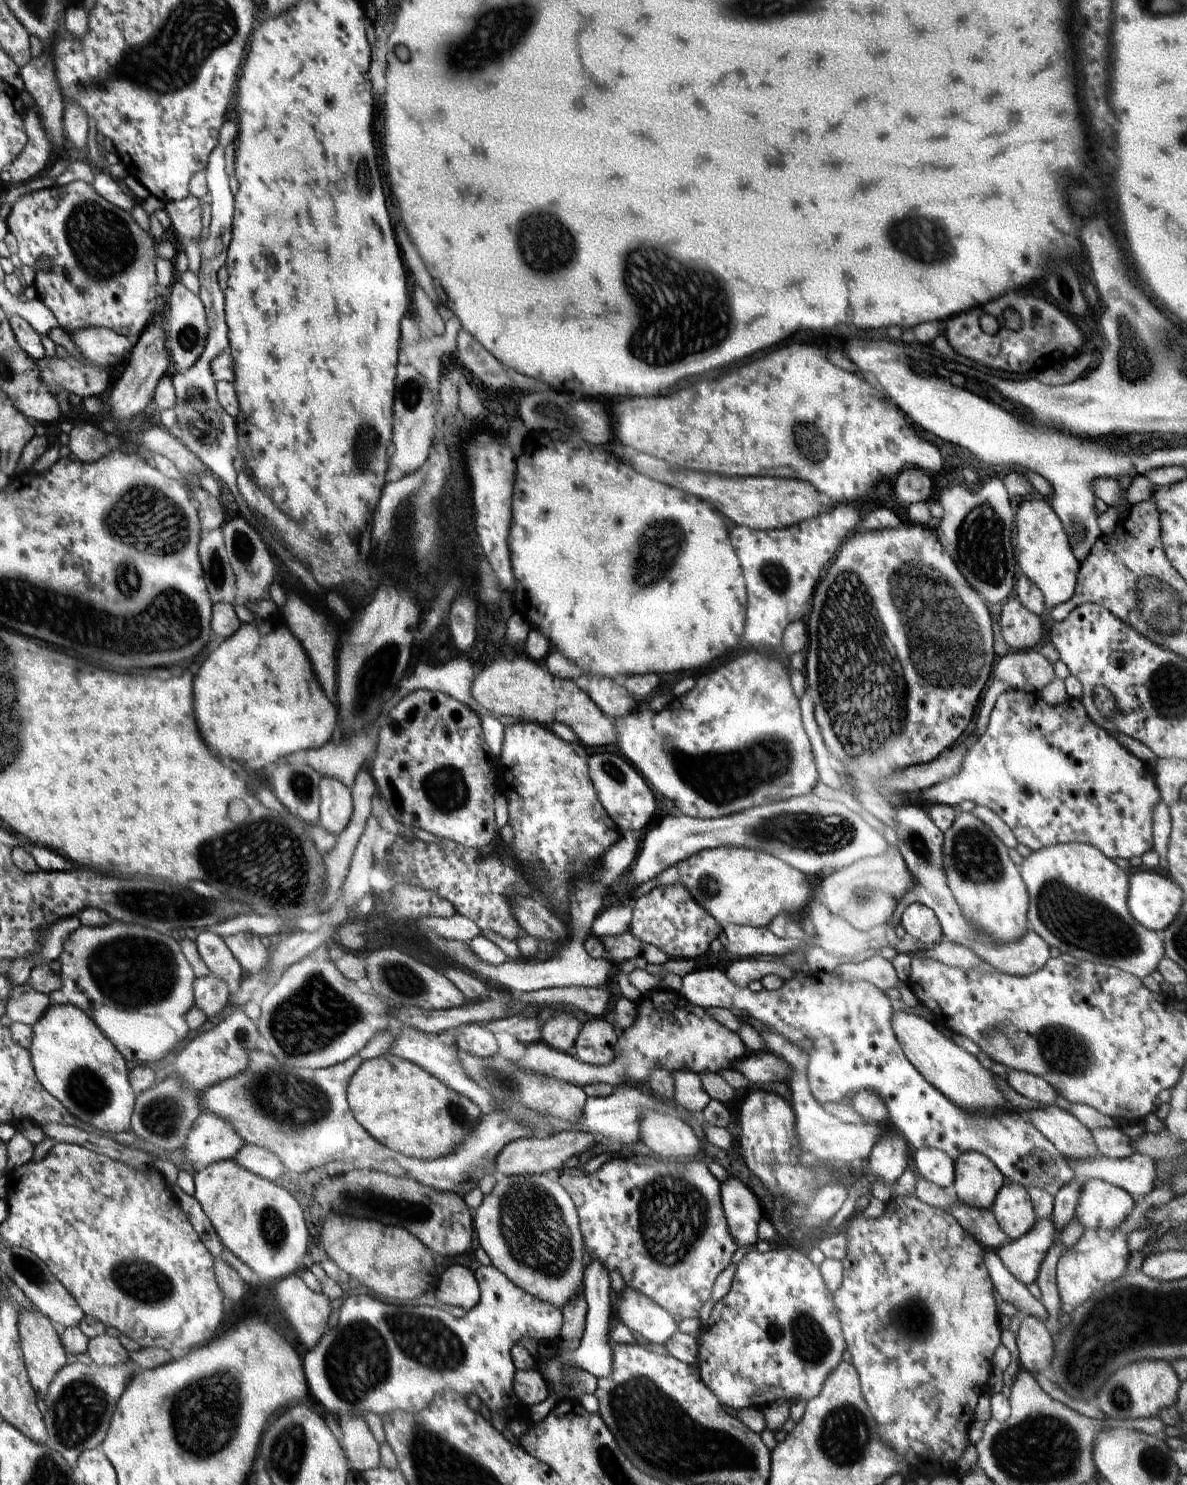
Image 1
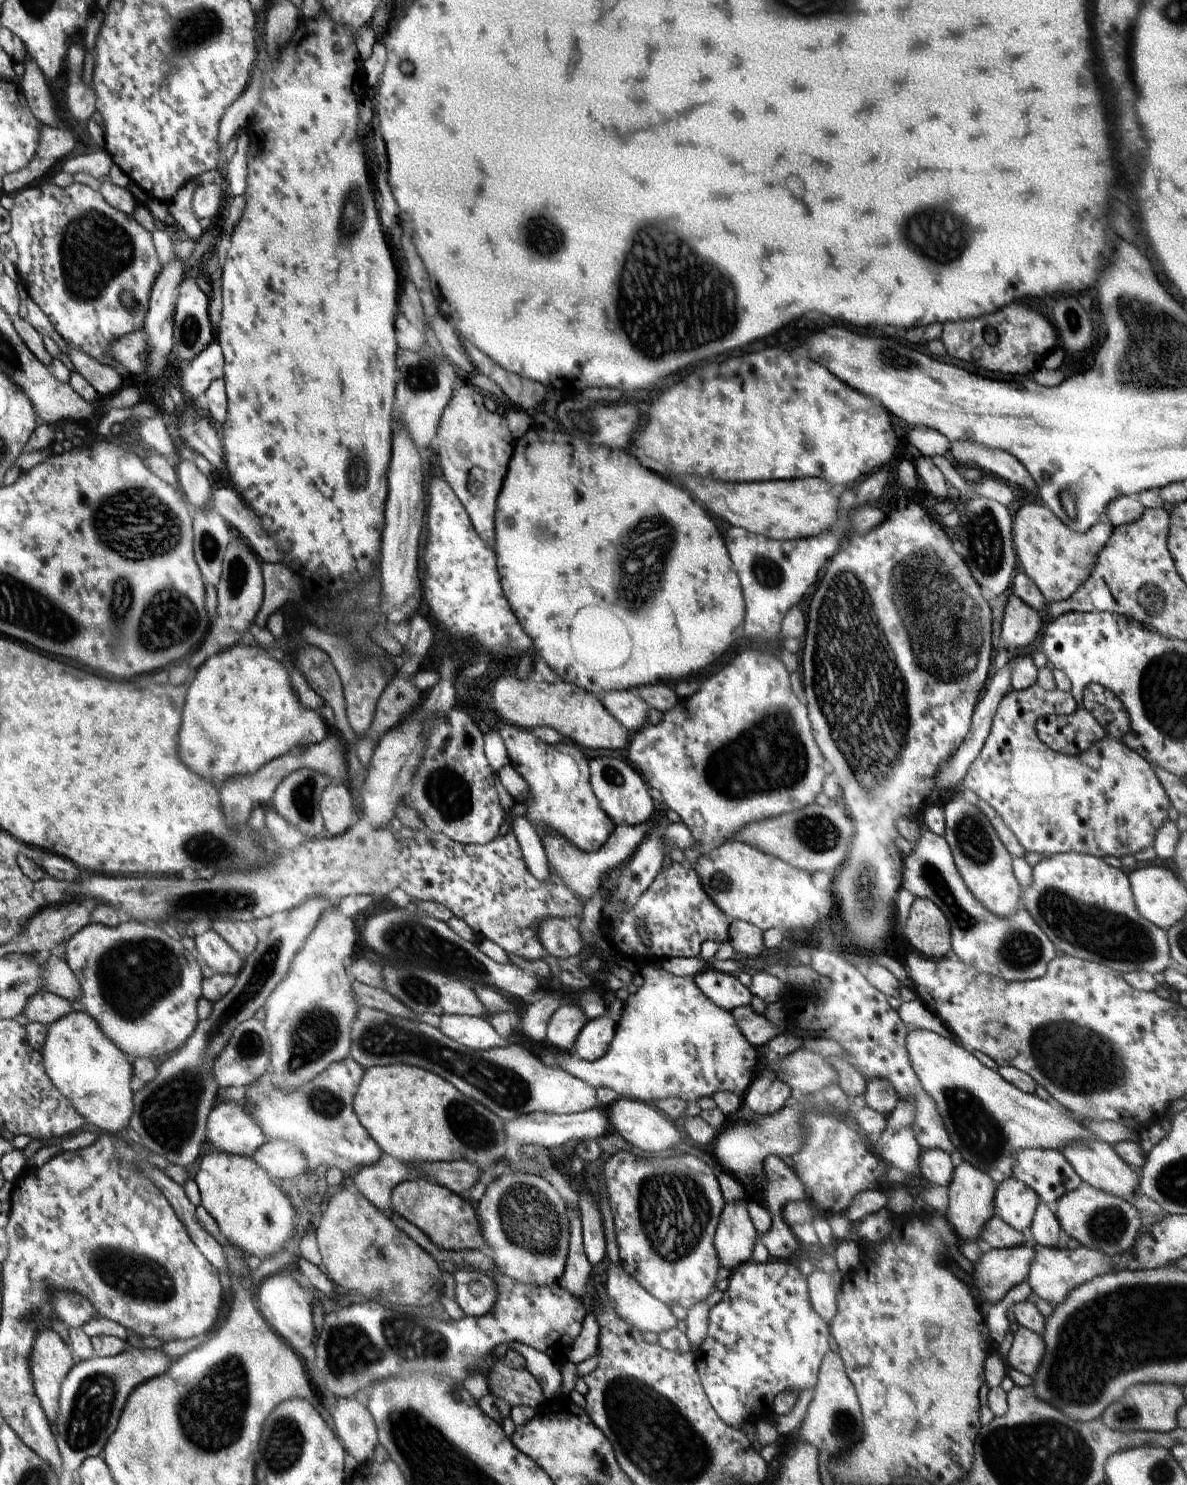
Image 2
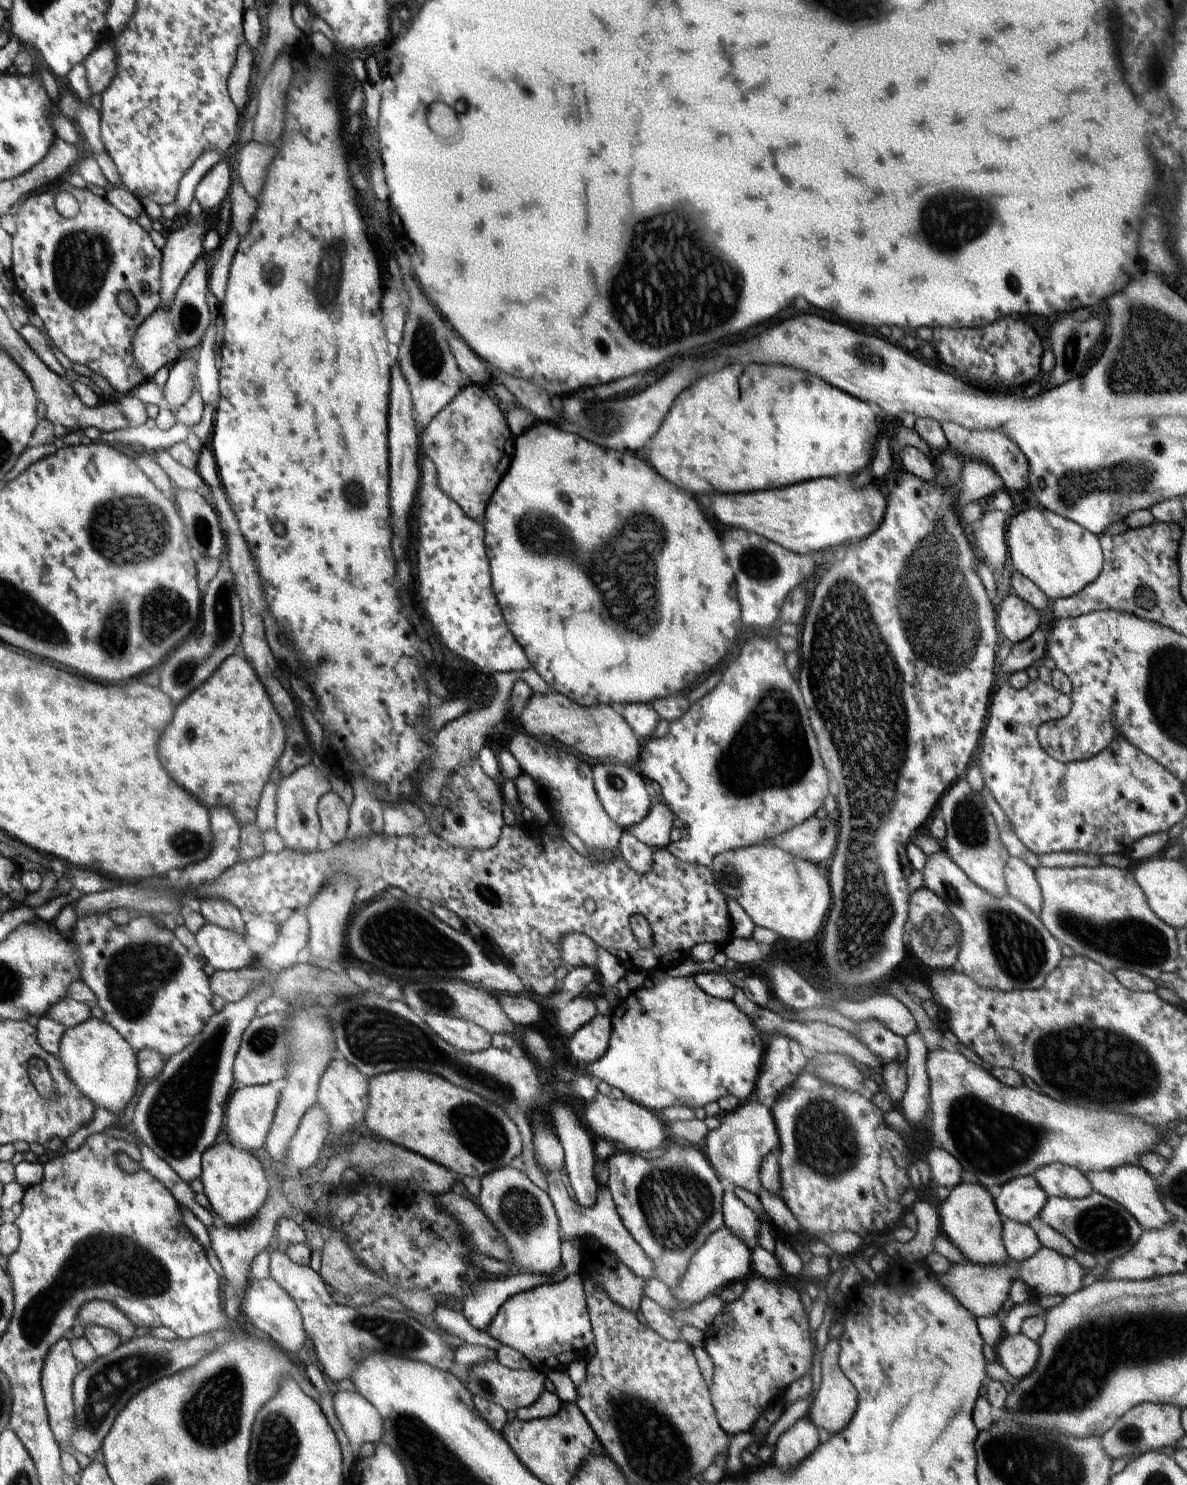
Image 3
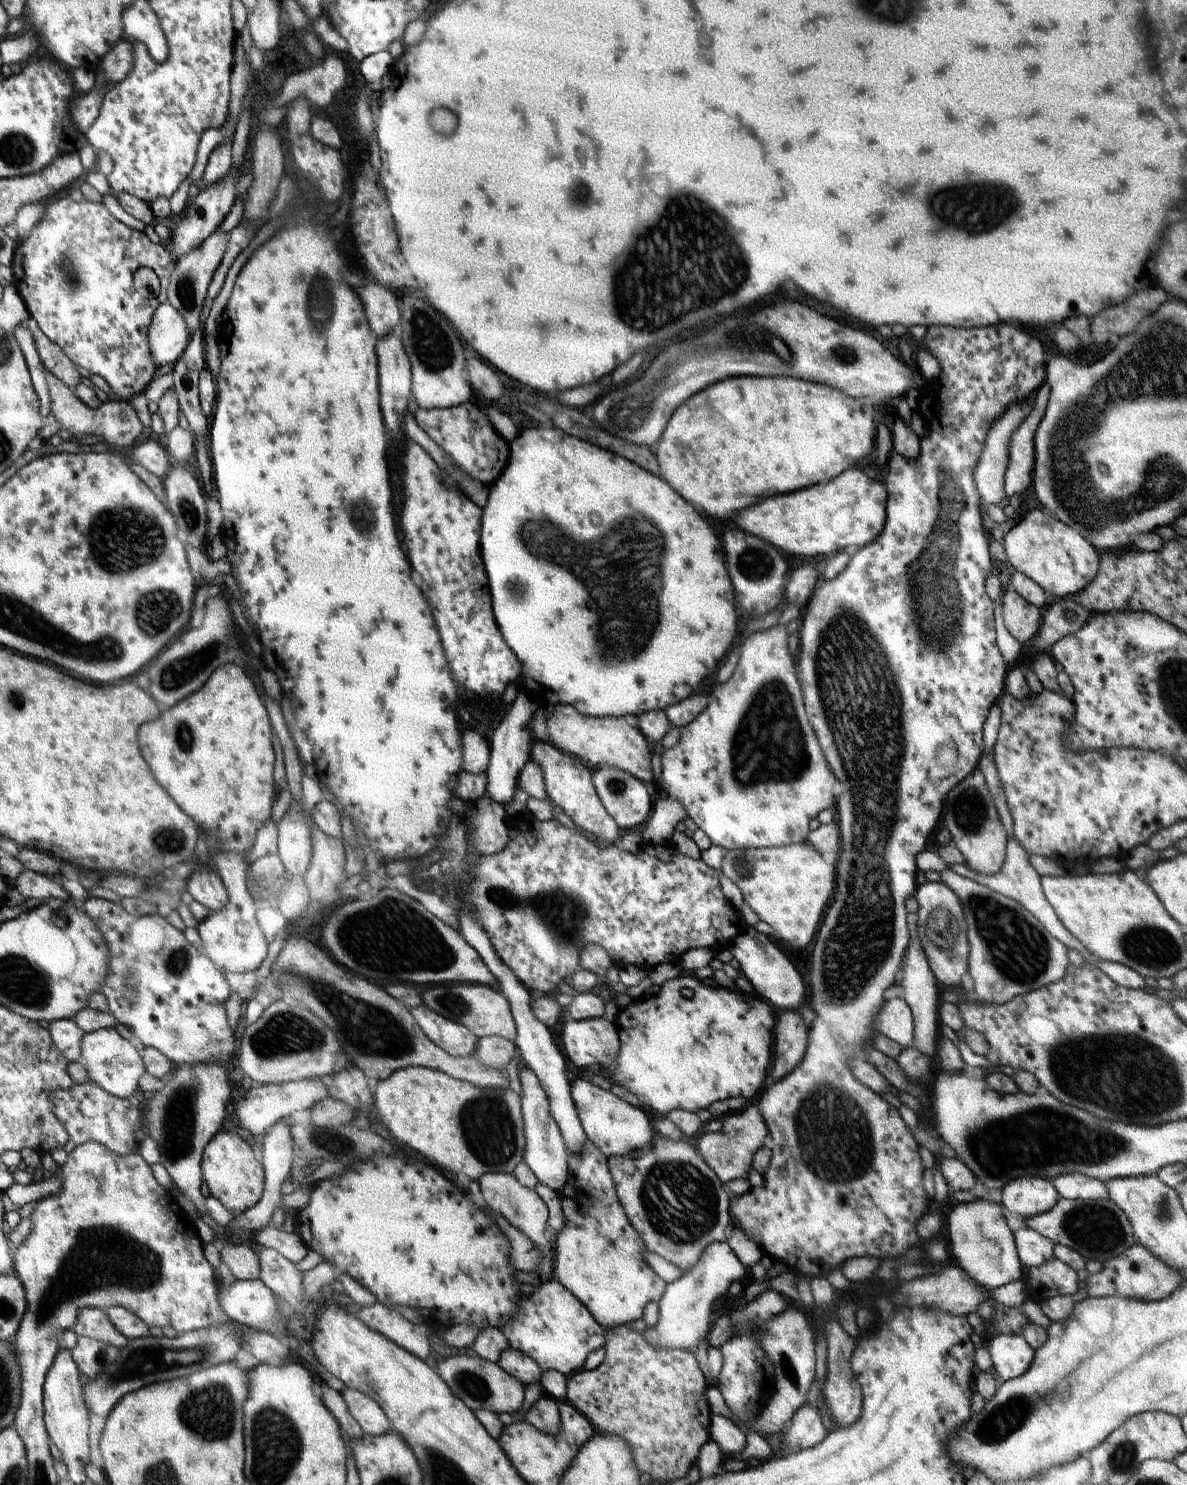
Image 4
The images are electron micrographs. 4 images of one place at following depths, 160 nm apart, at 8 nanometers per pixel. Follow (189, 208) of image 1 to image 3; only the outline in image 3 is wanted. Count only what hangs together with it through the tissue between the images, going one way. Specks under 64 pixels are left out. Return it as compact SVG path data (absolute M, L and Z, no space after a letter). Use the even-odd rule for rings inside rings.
M231 156L221 159L212 165L196 187L195 198L205 213L214 206L221 206L222 202L228 198L231 187L230 158Z

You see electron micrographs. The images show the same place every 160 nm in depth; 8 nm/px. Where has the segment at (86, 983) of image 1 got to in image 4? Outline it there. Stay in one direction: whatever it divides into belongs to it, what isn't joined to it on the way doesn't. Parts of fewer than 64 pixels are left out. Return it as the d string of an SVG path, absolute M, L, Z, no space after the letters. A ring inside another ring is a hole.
M88 897L85 901L81 902L81 908L84 909L88 916L94 921L96 928L100 929L101 935L104 937L105 943L108 945L111 952L111 959L109 960L109 973L108 978L105 980L101 993L106 997L109 1004L109 1012L116 1020L123 1024L126 1028L132 1031L132 1034L141 1042L145 1047L152 1047L159 1050L174 1066L181 1064L195 1065L198 1063L227 1063L228 1059L234 1050L236 1050L236 1032L230 1029L226 1015L225 1002L232 994L228 981L224 978L222 970L205 952L198 950L184 937L183 930L177 929L174 925L170 924L164 917L156 915L134 916L124 910L124 907L119 903L113 903L106 899L97 897Z

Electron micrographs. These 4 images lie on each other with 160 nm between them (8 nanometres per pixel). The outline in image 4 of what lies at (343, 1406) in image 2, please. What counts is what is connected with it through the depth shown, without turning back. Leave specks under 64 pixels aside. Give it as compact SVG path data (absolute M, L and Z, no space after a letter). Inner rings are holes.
M348 1387L340 1393L347 1404L349 1413L356 1419L366 1435L383 1435L393 1431L392 1423L372 1397Z

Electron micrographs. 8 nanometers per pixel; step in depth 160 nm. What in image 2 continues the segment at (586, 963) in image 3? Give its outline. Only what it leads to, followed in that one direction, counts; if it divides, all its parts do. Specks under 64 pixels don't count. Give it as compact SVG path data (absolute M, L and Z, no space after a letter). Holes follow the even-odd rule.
M546 918L538 926L538 940L546 953L568 960L577 960L584 944L580 931L564 918Z

